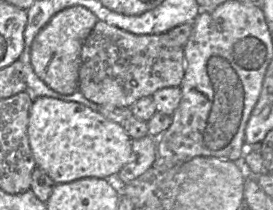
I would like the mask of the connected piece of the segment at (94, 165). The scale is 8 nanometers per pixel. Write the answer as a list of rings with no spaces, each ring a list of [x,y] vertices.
[[[34,97],[28,123],[29,146],[37,167],[56,183],[85,177],[107,178],[128,163],[132,138],[123,126],[91,108],[51,97]]]

